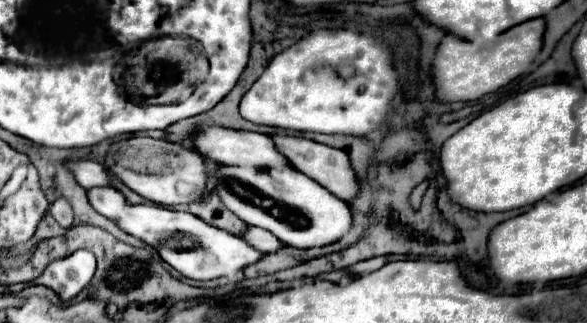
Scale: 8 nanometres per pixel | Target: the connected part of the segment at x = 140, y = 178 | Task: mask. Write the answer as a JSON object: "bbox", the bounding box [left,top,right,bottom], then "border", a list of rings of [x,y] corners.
{"bbox":[105,136,207,206],"border":[[[141,136],[113,142],[105,156],[105,168],[113,176],[117,176],[127,188],[161,206],[189,204],[199,200],[207,182],[203,156],[199,152],[183,148],[179,144],[171,144],[167,140],[153,140]]]}

